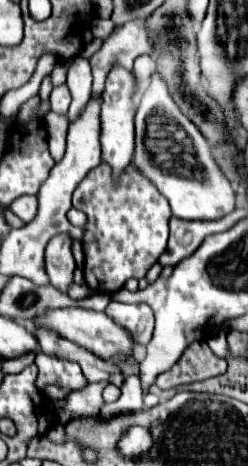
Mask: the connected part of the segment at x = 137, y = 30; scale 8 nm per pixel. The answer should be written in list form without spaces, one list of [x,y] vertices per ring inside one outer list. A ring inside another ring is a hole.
[[[145,20],[137,22],[125,22],[121,30],[115,30],[101,50],[97,50],[91,56],[91,68],[93,68],[93,90],[91,98],[97,98],[103,92],[105,76],[113,62],[119,62],[125,68],[133,68],[133,60],[141,54],[151,54],[153,42],[151,36],[147,36],[147,24]]]

